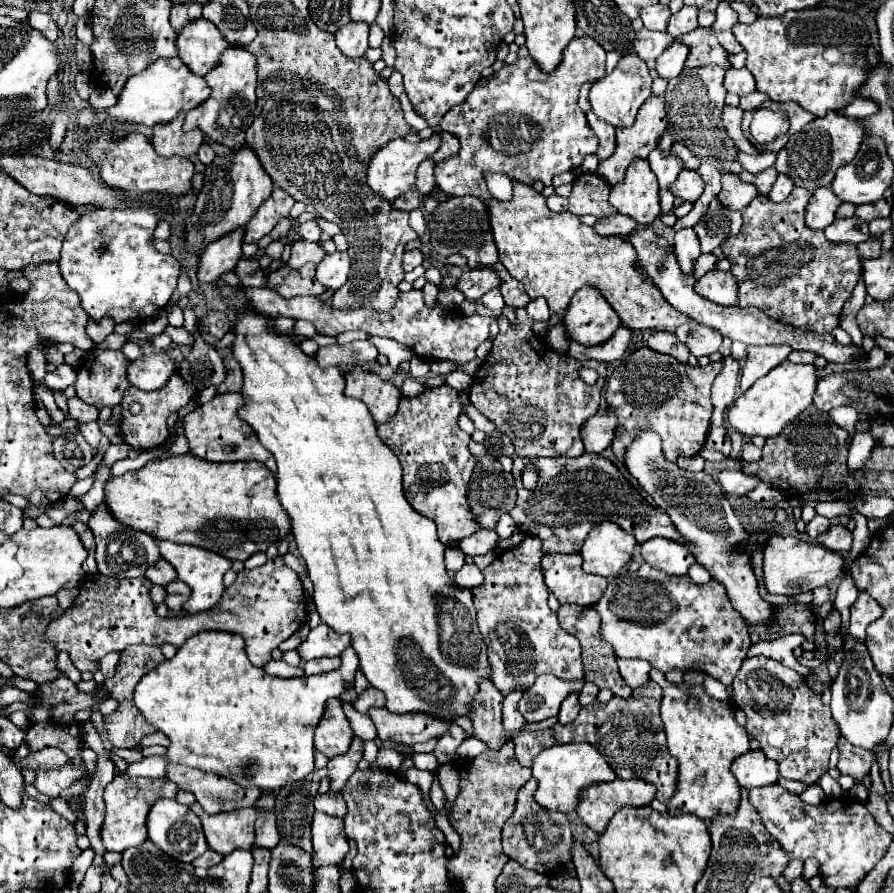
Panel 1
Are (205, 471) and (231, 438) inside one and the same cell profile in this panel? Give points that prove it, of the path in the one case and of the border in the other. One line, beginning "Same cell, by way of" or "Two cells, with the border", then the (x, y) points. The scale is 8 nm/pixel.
Two cells, with the border (189, 453), (200, 460), (207, 460), (208, 462), (258, 461), (264, 464), (268, 470), (275, 473)

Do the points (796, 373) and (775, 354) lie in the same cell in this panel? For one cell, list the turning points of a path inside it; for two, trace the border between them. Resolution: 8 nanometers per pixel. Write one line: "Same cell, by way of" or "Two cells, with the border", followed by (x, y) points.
Two cells, with the border (743, 393), (748, 391), (748, 388), (751, 388), (754, 382), (766, 376), (770, 370), (773, 370), (777, 365), (782, 364), (782, 362), (788, 359)

